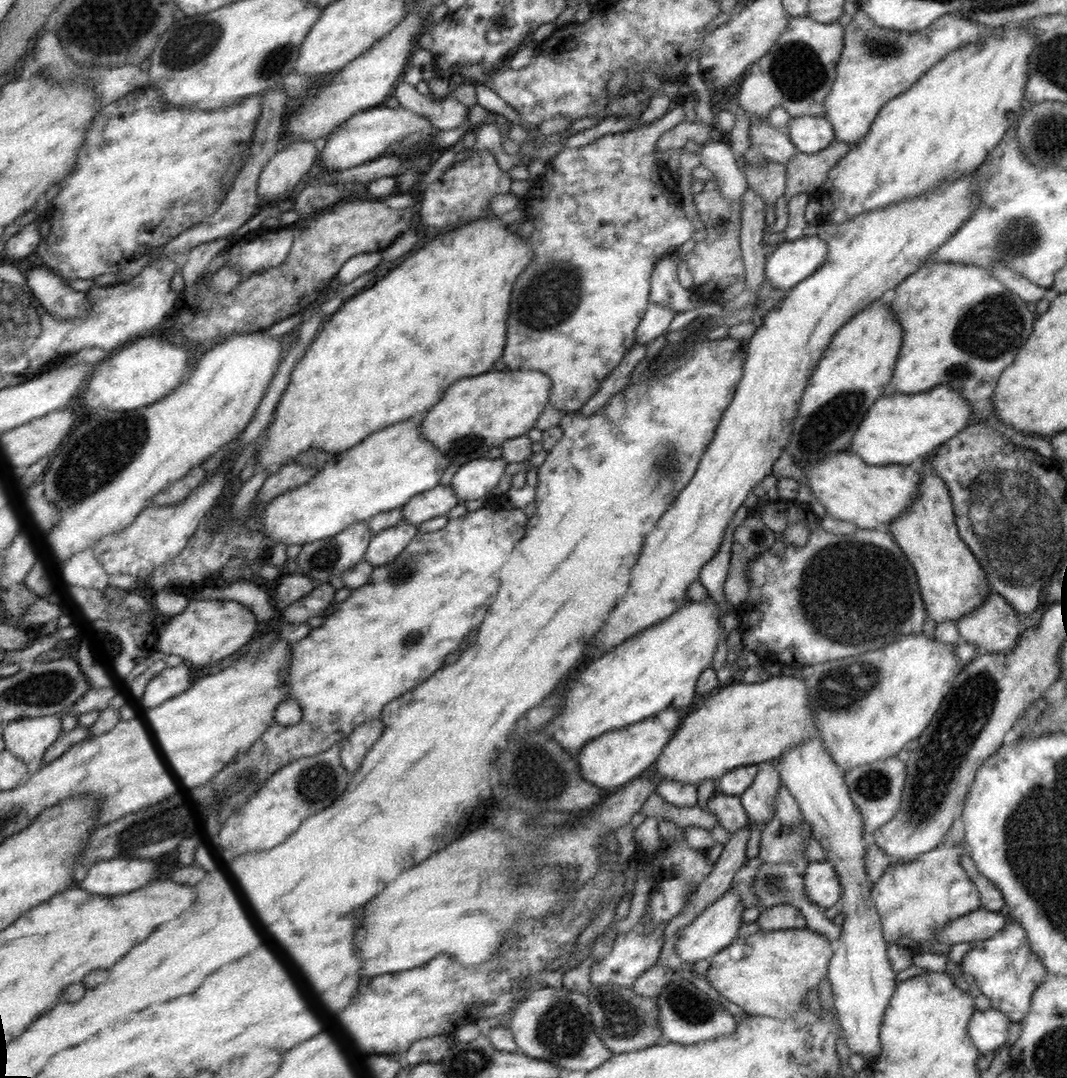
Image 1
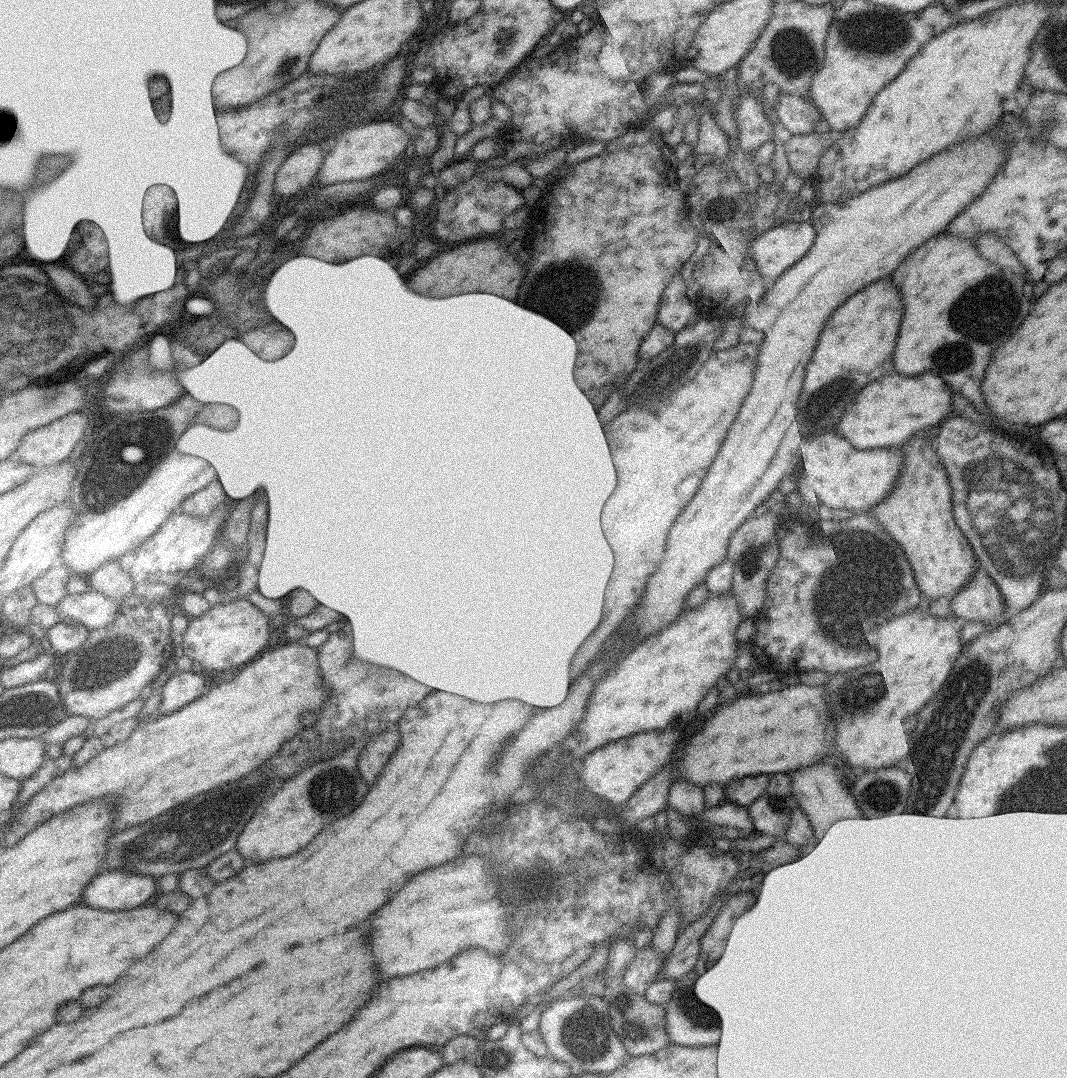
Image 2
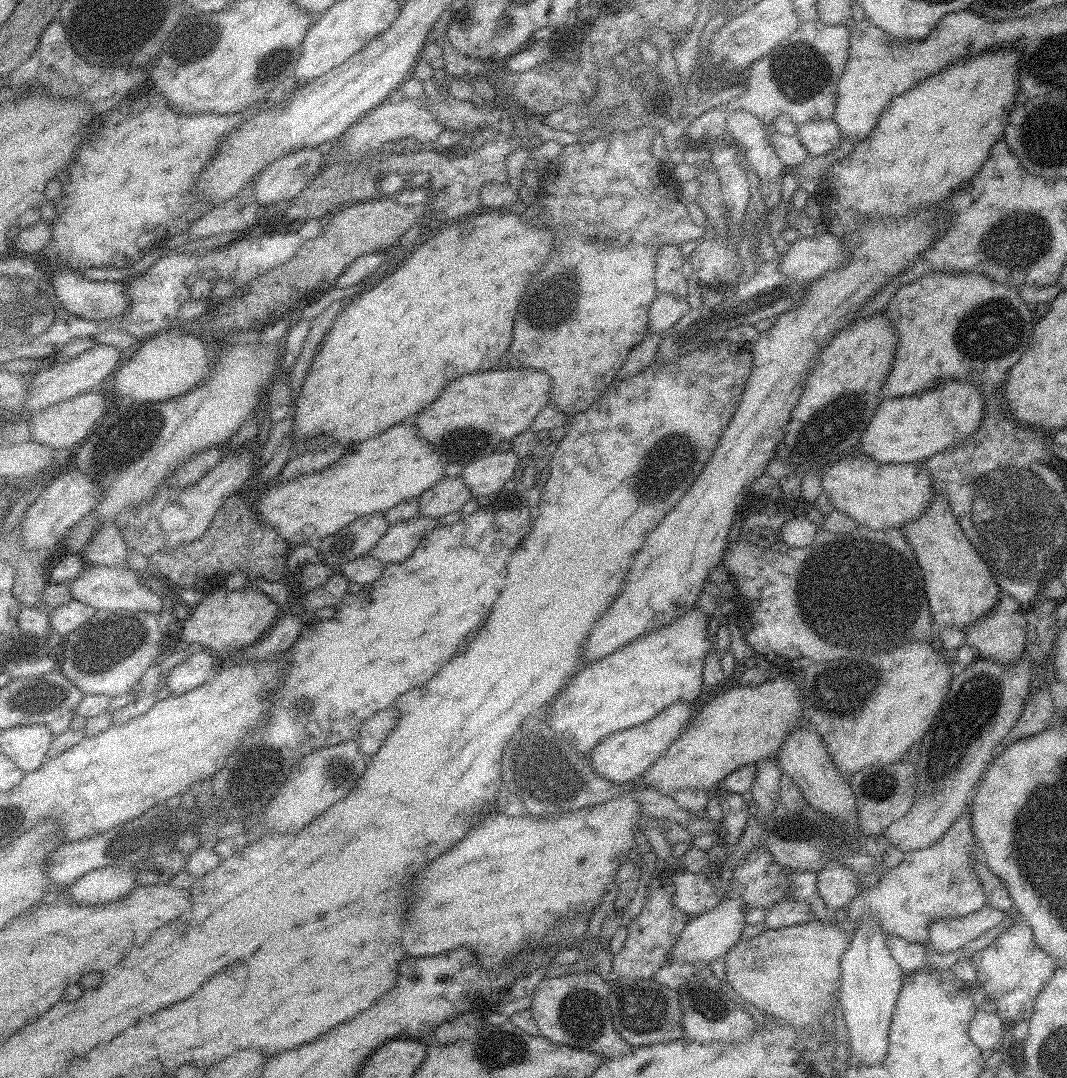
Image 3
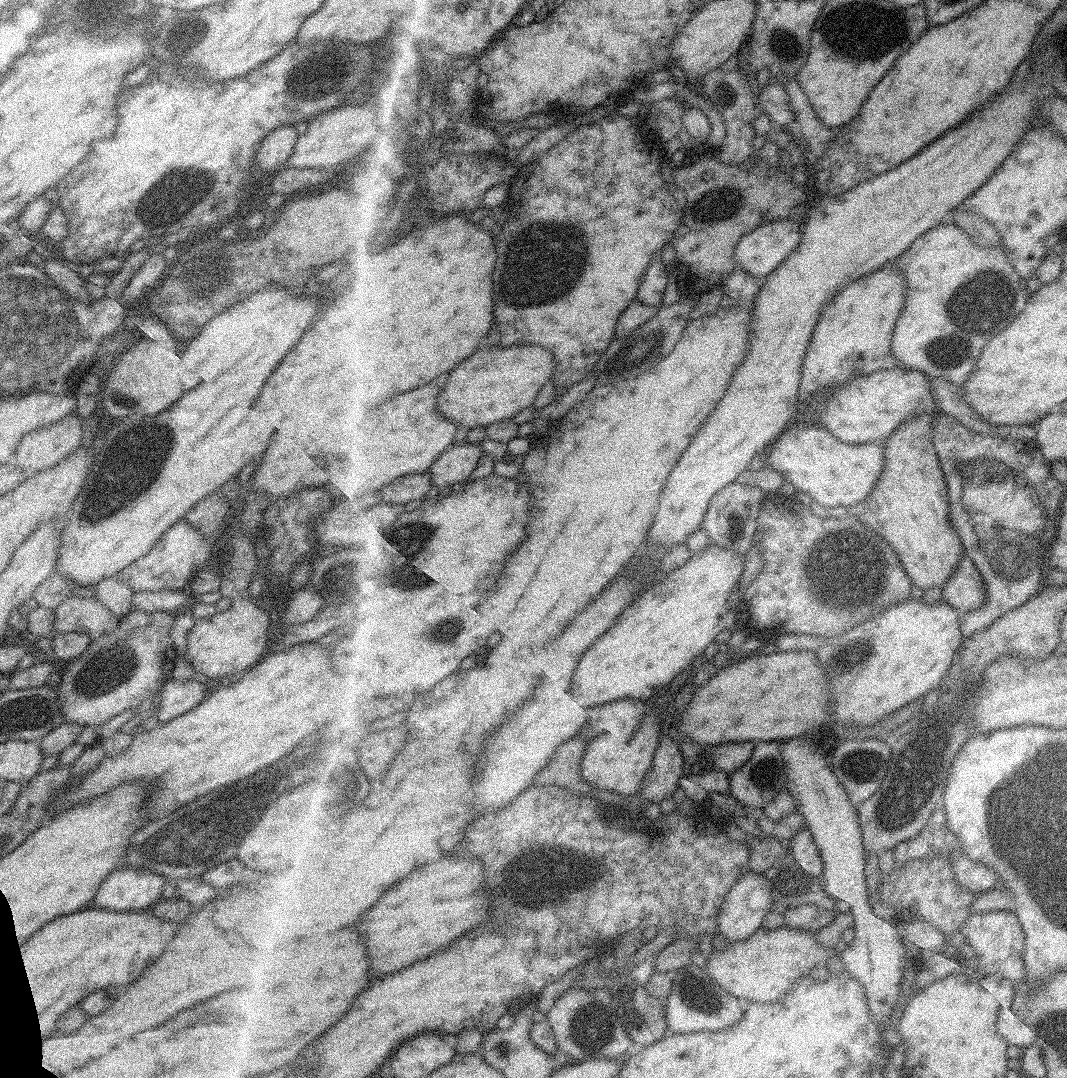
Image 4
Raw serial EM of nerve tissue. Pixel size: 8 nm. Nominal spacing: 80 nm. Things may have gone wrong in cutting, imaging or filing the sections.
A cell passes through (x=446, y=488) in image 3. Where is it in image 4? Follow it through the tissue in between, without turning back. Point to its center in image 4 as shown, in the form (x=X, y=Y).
(x=407, y=489)

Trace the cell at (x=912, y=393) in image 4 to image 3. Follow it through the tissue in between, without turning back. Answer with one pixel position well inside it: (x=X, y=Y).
(x=906, y=429)

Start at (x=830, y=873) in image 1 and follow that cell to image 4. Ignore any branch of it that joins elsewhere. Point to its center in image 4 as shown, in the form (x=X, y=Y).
(x=803, y=853)

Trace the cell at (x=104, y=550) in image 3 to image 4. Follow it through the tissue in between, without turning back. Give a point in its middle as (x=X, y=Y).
(x=116, y=596)

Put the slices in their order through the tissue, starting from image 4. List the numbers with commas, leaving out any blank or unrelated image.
4, 2, 1, 3

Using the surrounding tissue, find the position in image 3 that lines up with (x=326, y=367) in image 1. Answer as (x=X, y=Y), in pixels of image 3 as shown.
(x=334, y=362)

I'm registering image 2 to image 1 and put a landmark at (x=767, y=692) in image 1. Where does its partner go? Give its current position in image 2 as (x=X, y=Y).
(x=775, y=705)

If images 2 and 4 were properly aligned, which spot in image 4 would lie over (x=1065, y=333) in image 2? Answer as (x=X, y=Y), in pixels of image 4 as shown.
(x=1059, y=330)

